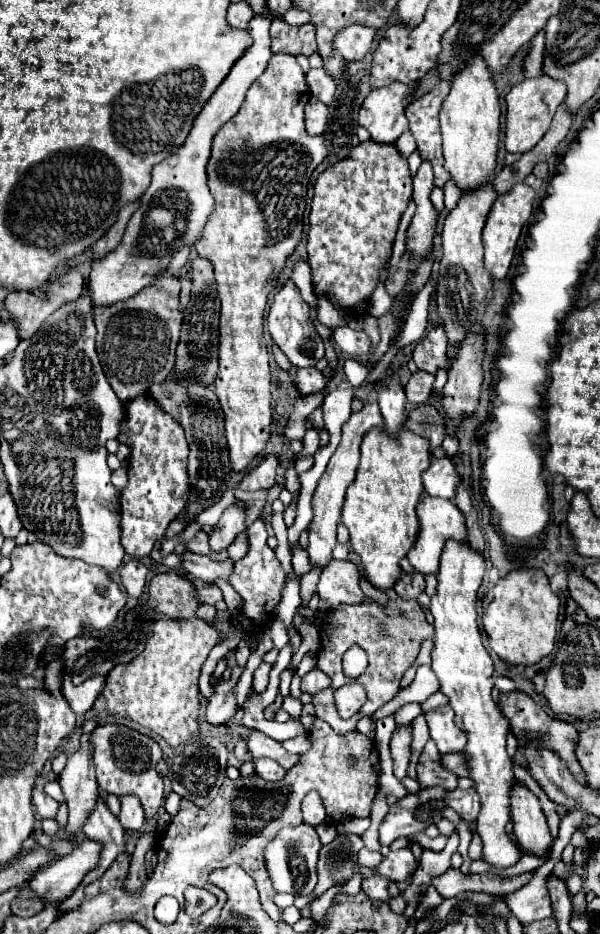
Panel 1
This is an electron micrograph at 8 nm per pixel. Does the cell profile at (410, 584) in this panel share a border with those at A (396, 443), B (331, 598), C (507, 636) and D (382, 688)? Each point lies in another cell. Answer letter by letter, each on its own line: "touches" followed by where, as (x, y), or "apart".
A: touches (397, 580)
B: apart
C: apart
D: touches (407, 598)

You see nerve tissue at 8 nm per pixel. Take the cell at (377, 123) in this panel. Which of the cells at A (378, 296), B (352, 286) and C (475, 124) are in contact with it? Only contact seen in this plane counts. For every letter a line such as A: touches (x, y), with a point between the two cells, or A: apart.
A: apart
B: touches (381, 143)
C: apart

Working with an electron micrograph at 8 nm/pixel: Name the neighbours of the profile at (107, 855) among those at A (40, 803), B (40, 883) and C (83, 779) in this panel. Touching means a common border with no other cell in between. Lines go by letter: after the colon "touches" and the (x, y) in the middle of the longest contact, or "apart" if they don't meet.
A: apart
B: touches (93, 866)
C: touches (90, 812)

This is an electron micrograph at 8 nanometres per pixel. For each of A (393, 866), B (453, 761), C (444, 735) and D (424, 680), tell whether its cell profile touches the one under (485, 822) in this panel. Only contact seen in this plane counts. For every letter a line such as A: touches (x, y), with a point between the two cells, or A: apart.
A: apart
B: touches (466, 763)
C: touches (458, 726)
D: touches (436, 676)

